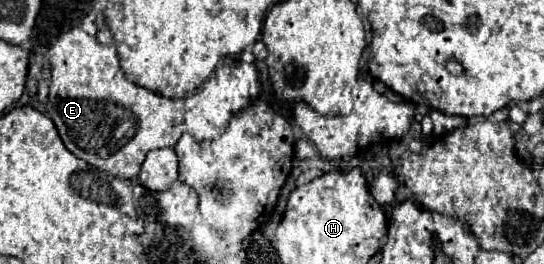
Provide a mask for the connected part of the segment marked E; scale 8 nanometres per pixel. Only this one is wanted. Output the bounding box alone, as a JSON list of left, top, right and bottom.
[47,28,263,180]

